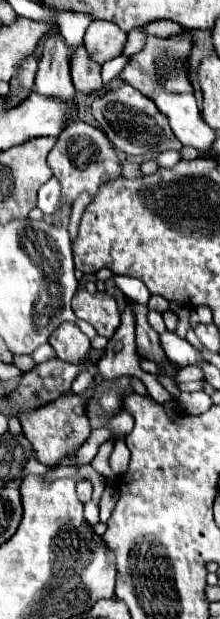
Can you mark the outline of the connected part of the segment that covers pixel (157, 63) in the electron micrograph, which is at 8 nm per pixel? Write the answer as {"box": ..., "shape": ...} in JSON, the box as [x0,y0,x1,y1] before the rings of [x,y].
{"box":[119,32,191,96],"shape":[[[187,32],[173,38],[149,36],[145,48],[129,60],[119,78],[123,78],[123,82],[127,84],[133,84],[133,88],[137,88],[145,96],[149,96],[149,90],[153,90],[153,86],[165,86],[165,90],[177,90],[177,92],[191,92],[191,84],[187,78],[189,50],[191,50],[191,40],[187,38]]]}

